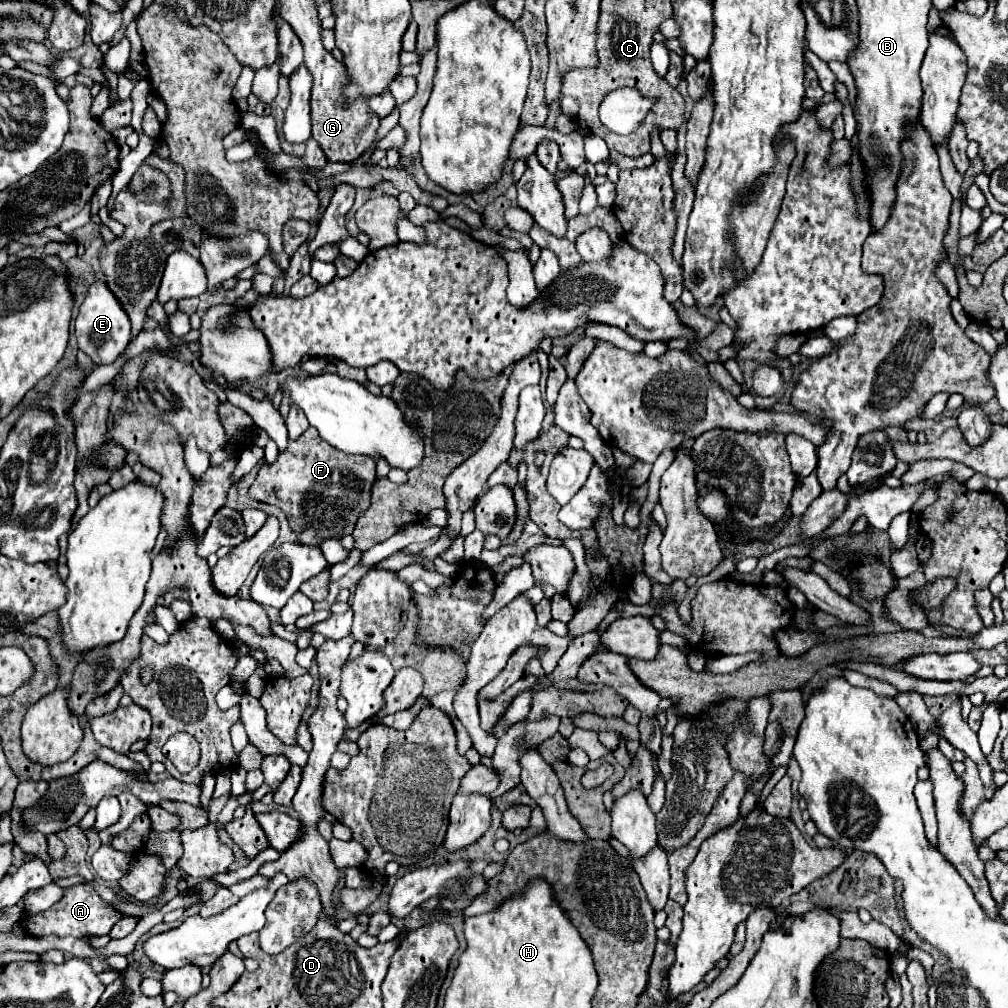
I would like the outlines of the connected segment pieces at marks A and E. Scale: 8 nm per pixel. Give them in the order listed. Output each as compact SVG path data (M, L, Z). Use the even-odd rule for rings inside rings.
M72 885L64 889L64 895L60 901L56 901L50 909L42 913L22 913L20 923L24 925L24 931L30 937L46 937L46 935L56 935L56 937L100 937L108 935L116 919L120 919L122 913L116 911L114 907L106 905L106 901L90 887L90 885Z
M98 281L98 283L90 285L88 295L80 305L80 311L78 311L78 317L74 321L74 327L76 327L78 347L94 361L94 365L114 363L116 357L130 343L128 315L124 315L124 309L120 307L120 303L116 303L116 297L108 291L108 287L104 287L104 281Z

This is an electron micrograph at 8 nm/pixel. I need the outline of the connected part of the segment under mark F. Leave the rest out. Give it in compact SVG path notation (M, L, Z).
M308 427L298 439L288 441L286 451L278 453L274 463L264 463L248 495L256 501L280 507L298 543L320 547L326 539L352 535L356 519L370 507L370 489L376 481L376 463L362 455L338 453L322 443L318 431Z

